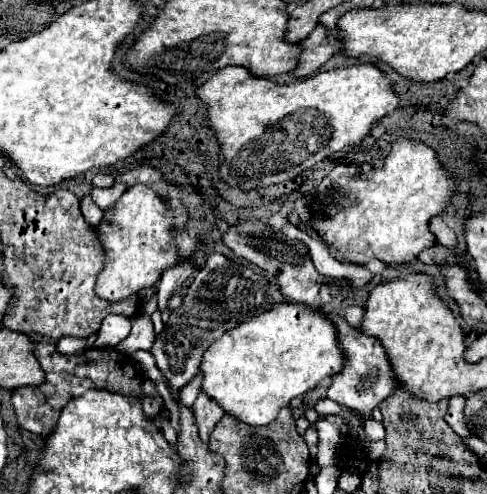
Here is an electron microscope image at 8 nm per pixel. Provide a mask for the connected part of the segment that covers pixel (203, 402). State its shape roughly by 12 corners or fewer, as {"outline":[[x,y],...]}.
{"outline":[[208,394],[192,404],[200,438],[208,436],[224,416],[220,404]]}

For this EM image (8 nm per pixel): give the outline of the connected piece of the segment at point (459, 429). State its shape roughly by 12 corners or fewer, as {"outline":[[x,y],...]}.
{"outline":[[452,396],[446,422],[462,438],[470,436],[464,420],[464,396]]}

